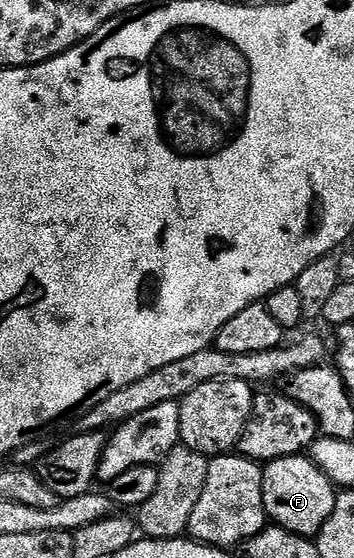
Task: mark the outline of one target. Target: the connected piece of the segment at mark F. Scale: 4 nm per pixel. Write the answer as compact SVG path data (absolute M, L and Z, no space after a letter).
M306 454L281 457L263 467L263 504L268 520L294 535L318 536L335 508L337 487Z

